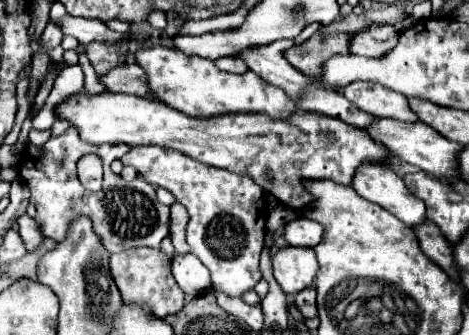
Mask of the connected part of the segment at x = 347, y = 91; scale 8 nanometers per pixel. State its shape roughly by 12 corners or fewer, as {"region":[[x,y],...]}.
{"region":[[379,83],[343,89],[359,109],[405,123],[419,121],[405,95]]}

